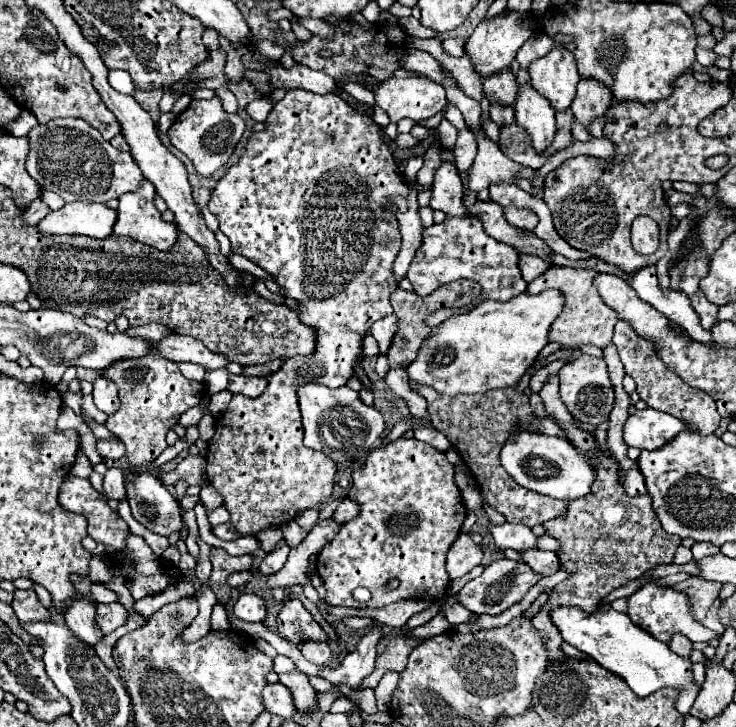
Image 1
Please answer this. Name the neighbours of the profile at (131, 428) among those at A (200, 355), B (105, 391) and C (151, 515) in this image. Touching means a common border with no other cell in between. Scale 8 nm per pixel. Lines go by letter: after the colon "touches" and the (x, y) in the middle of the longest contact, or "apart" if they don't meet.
A: touches (162, 354)
B: touches (117, 392)
C: touches (137, 471)

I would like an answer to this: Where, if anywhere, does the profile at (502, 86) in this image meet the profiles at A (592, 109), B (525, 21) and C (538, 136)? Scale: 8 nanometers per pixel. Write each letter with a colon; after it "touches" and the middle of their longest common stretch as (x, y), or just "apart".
A: apart
B: touches (496, 73)
C: touches (516, 96)

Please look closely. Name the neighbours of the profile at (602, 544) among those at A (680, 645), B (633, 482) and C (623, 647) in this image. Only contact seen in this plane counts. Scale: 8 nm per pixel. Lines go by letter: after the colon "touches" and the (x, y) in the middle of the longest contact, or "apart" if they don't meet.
A: apart
B: touches (631, 495)
C: touches (578, 607)

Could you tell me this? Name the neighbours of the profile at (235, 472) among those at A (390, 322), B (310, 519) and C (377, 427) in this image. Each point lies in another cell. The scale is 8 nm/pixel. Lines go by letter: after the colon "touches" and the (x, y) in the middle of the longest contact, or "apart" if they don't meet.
A: touches (378, 320)
B: touches (304, 511)
C: touches (301, 417)

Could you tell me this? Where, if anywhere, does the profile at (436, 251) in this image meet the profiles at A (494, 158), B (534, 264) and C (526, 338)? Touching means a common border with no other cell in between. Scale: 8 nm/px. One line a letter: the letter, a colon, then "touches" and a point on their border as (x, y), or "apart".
A: apart
B: touches (520, 270)
C: touches (477, 305)

